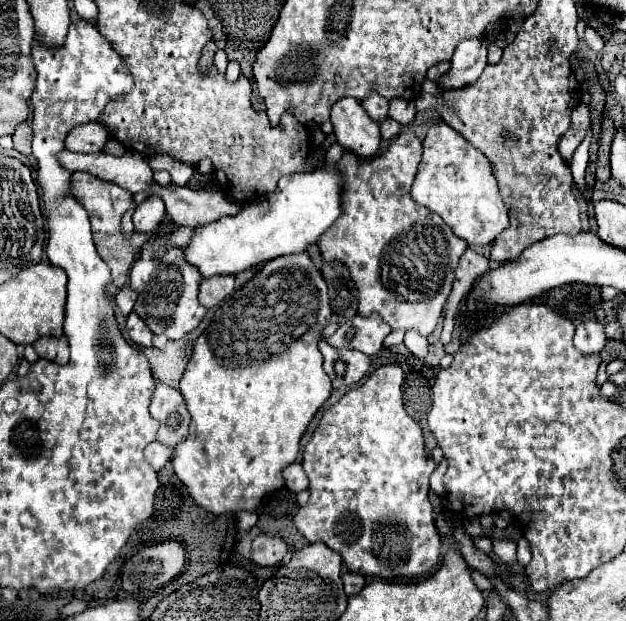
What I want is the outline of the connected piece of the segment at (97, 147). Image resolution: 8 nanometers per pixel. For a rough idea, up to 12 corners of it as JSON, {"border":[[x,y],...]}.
{"border":[[100,122],[70,130],[66,150],[102,154],[108,132]]}

